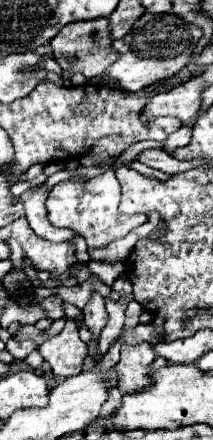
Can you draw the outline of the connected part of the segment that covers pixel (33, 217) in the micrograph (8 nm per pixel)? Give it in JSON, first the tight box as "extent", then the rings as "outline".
{"extent":[21,171,83,243],"outline":[[[59,171],[55,175],[49,175],[45,179],[45,183],[37,189],[29,189],[21,195],[21,201],[25,205],[25,217],[31,225],[31,229],[47,239],[47,241],[53,241],[53,243],[65,243],[65,241],[71,241],[77,237],[77,233],[73,233],[71,229],[59,229],[59,227],[53,227],[51,221],[47,219],[47,209],[45,209],[45,197],[47,193],[51,191],[51,187],[57,183],[57,181],[65,181],[65,179],[73,179],[73,181],[83,181],[79,179],[77,175],[69,173],[69,171]]]}

